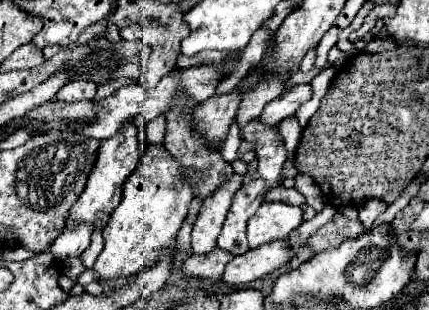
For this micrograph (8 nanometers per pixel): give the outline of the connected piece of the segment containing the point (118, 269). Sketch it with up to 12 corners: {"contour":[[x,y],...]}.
{"contour":[[149,143],[103,227],[101,281],[169,251],[193,189]]}

